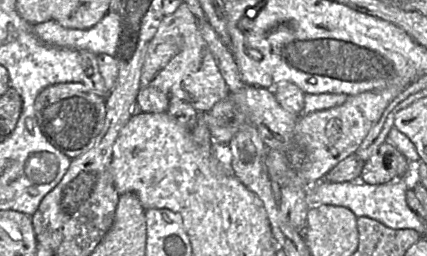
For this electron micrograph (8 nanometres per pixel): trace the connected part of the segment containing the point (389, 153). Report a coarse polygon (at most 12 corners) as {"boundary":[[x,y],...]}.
{"boundary":[[387,140],[364,162],[358,181],[386,184],[408,171]]}

